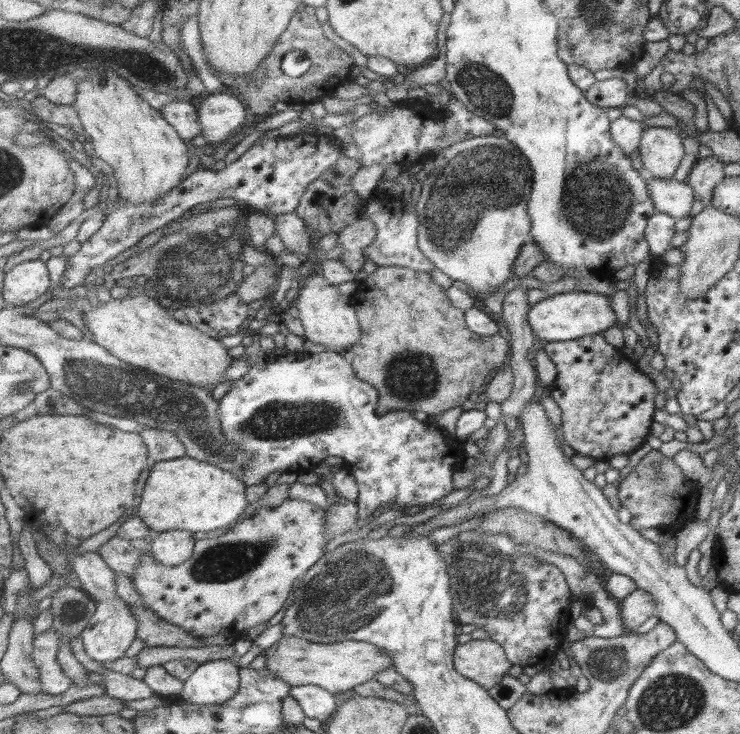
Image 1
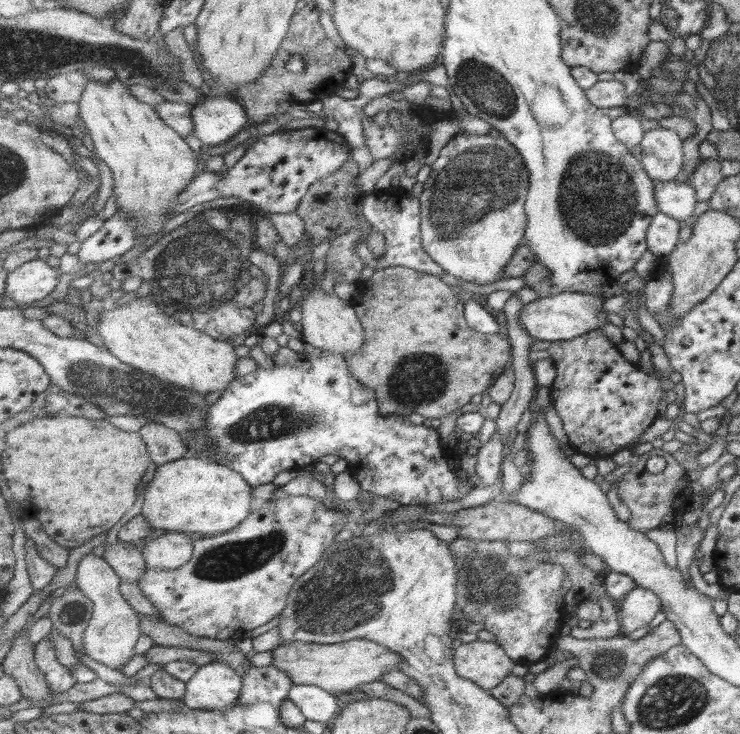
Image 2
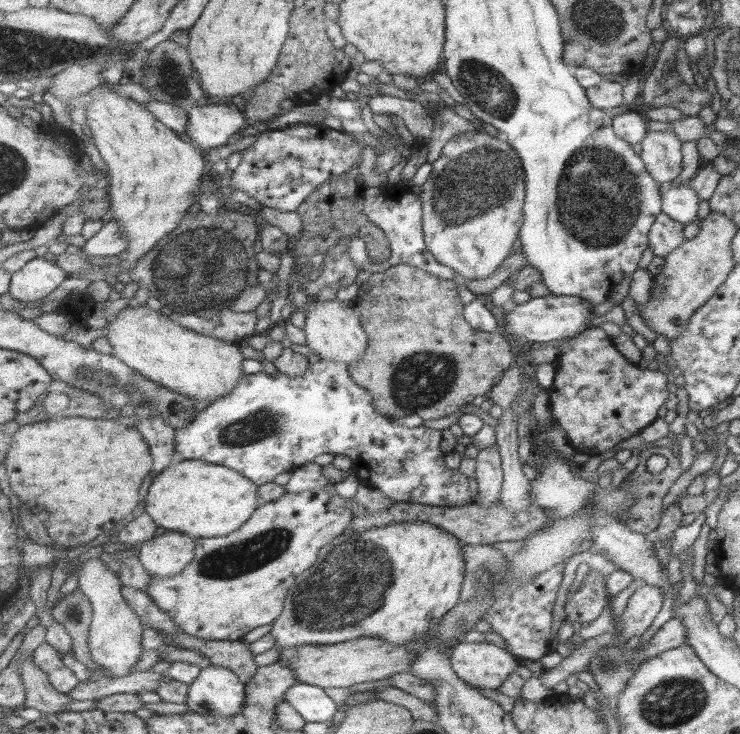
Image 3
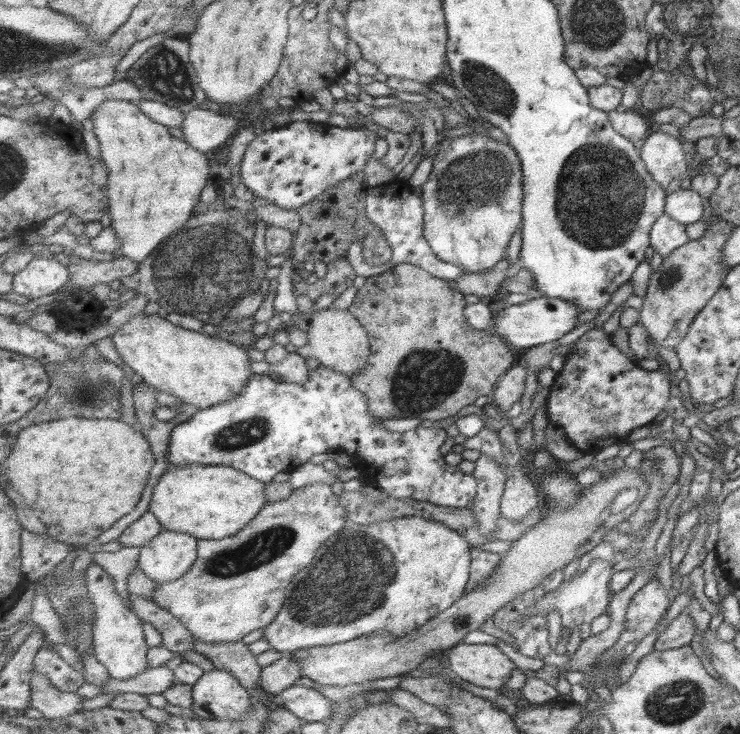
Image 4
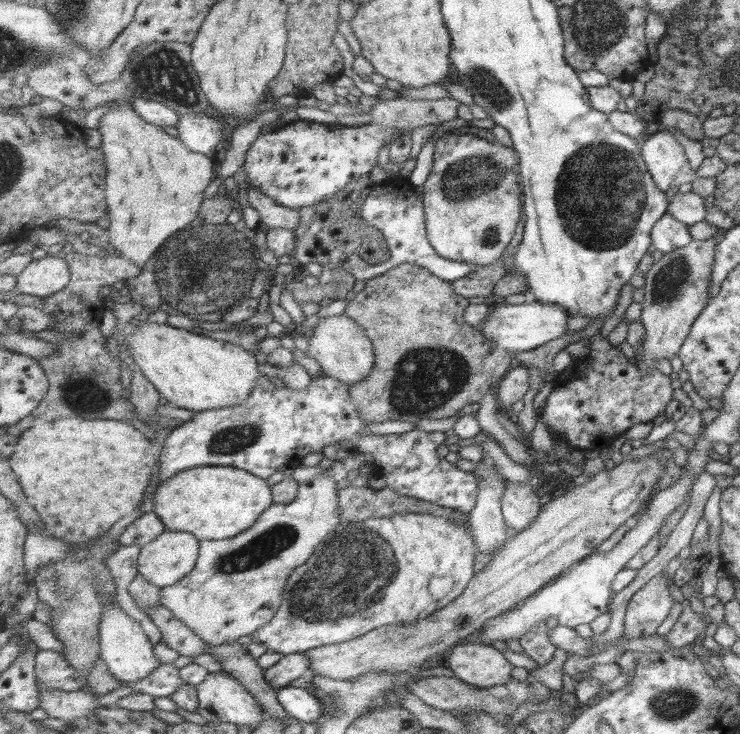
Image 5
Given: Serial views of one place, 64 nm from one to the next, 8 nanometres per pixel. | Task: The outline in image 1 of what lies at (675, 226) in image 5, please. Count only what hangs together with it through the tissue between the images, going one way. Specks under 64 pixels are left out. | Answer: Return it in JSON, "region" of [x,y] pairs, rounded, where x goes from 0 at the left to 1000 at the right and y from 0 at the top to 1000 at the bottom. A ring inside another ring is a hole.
{"region":[[[884,289],[874,298],[870,324],[881,349],[896,346],[901,339],[907,339],[904,332],[907,332],[907,324],[912,322],[911,302],[912,298],[908,294],[893,289]]]}

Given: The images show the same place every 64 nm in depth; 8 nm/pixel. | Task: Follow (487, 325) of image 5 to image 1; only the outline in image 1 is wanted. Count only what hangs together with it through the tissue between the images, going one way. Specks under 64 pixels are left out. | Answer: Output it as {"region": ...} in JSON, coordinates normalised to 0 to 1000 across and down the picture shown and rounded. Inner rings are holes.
{"region":[[[792,396],[750,399],[720,414],[715,436],[723,458],[732,466],[769,465],[799,455],[814,454],[832,441],[831,426],[824,420],[824,405]]]}

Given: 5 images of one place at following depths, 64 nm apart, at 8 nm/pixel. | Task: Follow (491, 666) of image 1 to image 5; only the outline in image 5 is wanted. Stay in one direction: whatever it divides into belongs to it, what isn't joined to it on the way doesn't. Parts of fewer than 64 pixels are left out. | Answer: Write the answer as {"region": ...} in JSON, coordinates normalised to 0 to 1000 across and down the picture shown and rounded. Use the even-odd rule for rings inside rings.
{"region":[[[616,879],[603,894],[605,910],[623,926],[645,936],[664,937],[692,925],[693,905],[665,879]]]}

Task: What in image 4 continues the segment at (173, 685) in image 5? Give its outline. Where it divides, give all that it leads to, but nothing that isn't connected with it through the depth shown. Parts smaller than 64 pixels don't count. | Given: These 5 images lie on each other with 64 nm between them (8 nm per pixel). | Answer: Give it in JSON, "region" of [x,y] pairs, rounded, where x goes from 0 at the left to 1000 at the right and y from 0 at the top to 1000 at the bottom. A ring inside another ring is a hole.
{"region":[[[215,907],[201,910],[195,917],[172,926],[151,924],[147,931],[139,935],[115,929],[109,937],[103,940],[103,944],[118,952],[136,948],[136,946],[147,946],[147,943],[220,946],[223,940],[239,931],[242,926],[236,921],[235,913]]]}

